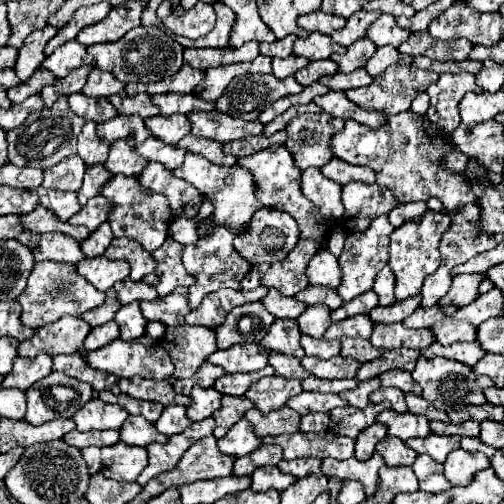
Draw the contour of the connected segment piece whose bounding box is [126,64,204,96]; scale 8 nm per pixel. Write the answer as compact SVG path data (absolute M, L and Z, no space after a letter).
M184 64L176 76L170 76L168 80L156 82L156 84L128 84L126 94L136 96L140 92L148 94L164 94L164 92L180 92L180 94L190 94L198 86L198 82L204 78L202 70L192 68L190 64Z

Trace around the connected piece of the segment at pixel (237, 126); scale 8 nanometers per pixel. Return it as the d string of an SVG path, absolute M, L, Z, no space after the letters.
M194 110L188 114L188 120L192 124L194 136L220 140L222 144L228 144L232 140L240 140L244 136L262 134L262 128L264 128L264 124L260 124L260 120L246 122L246 120L232 118L232 116L218 112L218 110L212 110L212 112Z

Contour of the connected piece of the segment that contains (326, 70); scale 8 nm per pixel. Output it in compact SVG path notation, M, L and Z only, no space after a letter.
M318 60L318 62L310 62L306 68L298 70L298 72L294 74L294 78L296 78L302 86L310 86L310 84L314 84L320 76L336 74L336 72L338 72L336 62L332 62L332 60Z

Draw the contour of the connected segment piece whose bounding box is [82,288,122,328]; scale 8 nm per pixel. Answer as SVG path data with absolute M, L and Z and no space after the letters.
M110 288L110 290L106 292L106 302L104 302L102 306L94 308L94 310L88 310L82 318L84 318L92 328L96 328L96 326L102 326L102 324L114 320L114 314L118 312L120 306L122 306L122 304L120 304L120 300L116 300L116 290Z

